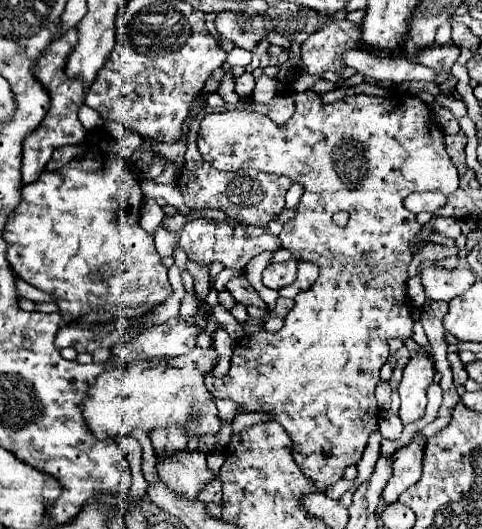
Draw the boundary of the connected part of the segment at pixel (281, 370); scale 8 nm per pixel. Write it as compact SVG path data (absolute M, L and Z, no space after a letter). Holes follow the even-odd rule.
M305 91L305 93L295 93L295 113L293 117L287 121L287 125L277 127L275 123L271 123L271 119L267 119L261 113L255 111L245 111L245 109L235 109L235 111L223 111L223 113L209 113L203 117L201 121L201 129L197 135L197 149L201 153L201 157L213 165L215 169L221 171L239 171L239 169L259 169L265 173L275 173L275 175L287 175L293 183L301 183L305 193L301 197L301 203L297 205L297 215L295 219L287 221L283 225L283 231L279 235L279 241L285 249L289 249L293 253L293 257L297 261L315 261L321 267L319 279L313 283L313 287L309 291L303 291L295 297L295 307L289 311L289 315L285 317L285 325L275 331L273 335L245 335L243 339L239 339L235 343L233 355L231 355L231 369L225 377L217 379L211 373L205 375L205 385L211 391L211 395L215 399L231 399L237 403L237 407L241 407L245 413L267 413L273 421L277 421L287 435L293 441L293 459L299 465L299 469L303 471L303 475L307 479L311 479L315 491L323 493L327 487L331 487L333 483L337 483L343 477L343 471L349 465L357 465L363 449L367 447L367 439L371 433L375 433L379 429L379 405L375 399L375 387L381 381L379 377L379 369L383 367L383 363L389 357L389 339L399 337L399 339L409 339L411 331L413 331L413 319L411 319L411 305L407 299L407 269L409 263L413 261L413 257L421 251L421 247L425 245L421 241L417 251L411 251L409 241L411 237L415 237L423 227L417 223L415 215L411 215L411 211L407 211L403 207L403 199L409 193L415 191L433 191L433 193L443 193L449 195L451 191L455 191L459 187L459 175L457 175L457 167L453 165L451 157L445 151L445 143L443 143L443 131L439 127L437 115L435 111L423 103L417 95L397 95L397 97L375 97L375 95L347 95L331 105L323 105L321 95L313 93L313 91ZM337 211L345 211L349 215L349 223L345 227L337 227L333 223L333 215Z

